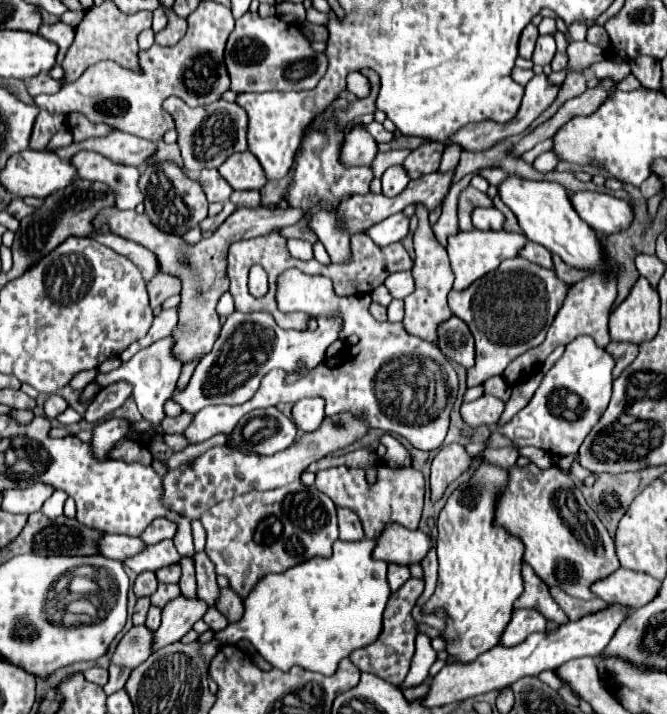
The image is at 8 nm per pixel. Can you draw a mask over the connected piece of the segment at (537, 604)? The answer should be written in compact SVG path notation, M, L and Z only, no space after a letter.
M522 564L522 578L524 578L524 592L516 600L514 610L522 610L522 608L538 610L538 612L542 612L542 616L546 620L552 620L556 624L566 624L568 616L564 616L564 610L556 604L556 600L552 600L548 586L526 564Z

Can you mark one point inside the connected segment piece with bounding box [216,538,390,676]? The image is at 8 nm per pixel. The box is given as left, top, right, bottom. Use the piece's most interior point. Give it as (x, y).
(315, 614)

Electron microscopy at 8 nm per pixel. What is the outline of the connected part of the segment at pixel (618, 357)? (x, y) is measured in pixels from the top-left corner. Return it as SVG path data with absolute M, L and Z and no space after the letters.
M610 342L608 346L606 346L606 352L616 360L616 366L614 366L614 372L612 372L612 376L614 378L618 378L620 374L622 374L622 370L628 366L628 364L632 364L632 360L636 358L636 354L638 354L638 346L636 344L626 344L626 342Z

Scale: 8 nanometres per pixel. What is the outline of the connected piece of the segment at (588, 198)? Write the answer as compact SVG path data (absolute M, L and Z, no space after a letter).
M578 192L570 194L570 200L584 222L602 236L624 232L634 222L634 208L622 198L600 192Z

